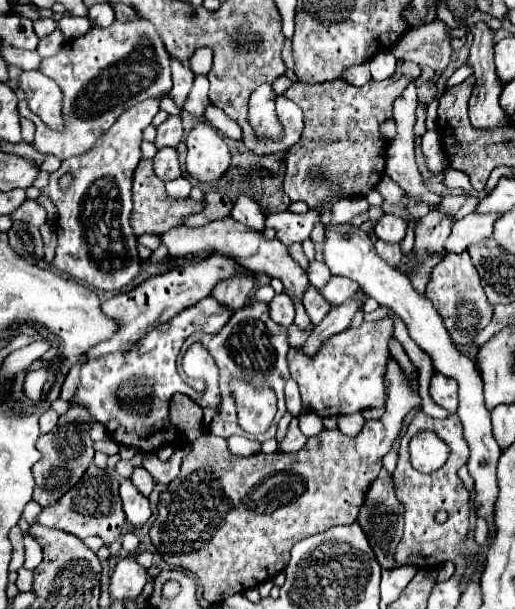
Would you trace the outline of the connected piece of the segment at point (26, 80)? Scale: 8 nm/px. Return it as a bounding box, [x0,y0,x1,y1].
[20,71,64,132]

